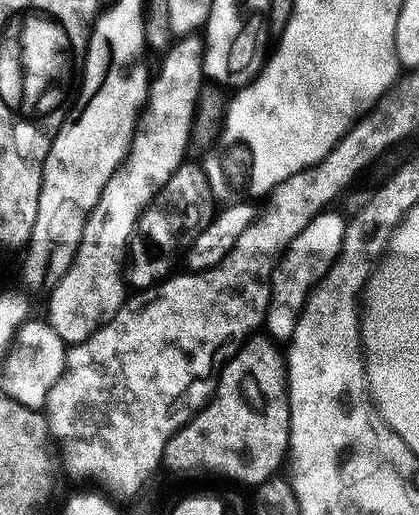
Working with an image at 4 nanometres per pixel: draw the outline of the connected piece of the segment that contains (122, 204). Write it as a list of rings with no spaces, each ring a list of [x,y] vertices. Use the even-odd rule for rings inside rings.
[[[193,33],[180,38],[163,52],[160,72],[148,84],[148,99],[140,110],[136,127],[132,130],[132,141],[124,162],[120,164],[106,185],[101,189],[98,201],[84,222],[81,241],[74,253],[74,261],[70,269],[60,279],[55,280],[56,288],[48,299],[48,315],[46,322],[62,337],[65,345],[81,343],[93,334],[101,323],[112,318],[126,298],[126,260],[130,250],[132,234],[136,231],[136,222],[147,209],[148,202],[158,194],[162,185],[170,181],[170,177],[185,162],[187,151],[190,151],[190,140],[193,135],[194,120],[197,118],[197,100],[205,84],[204,73],[204,41],[199,34]]]

